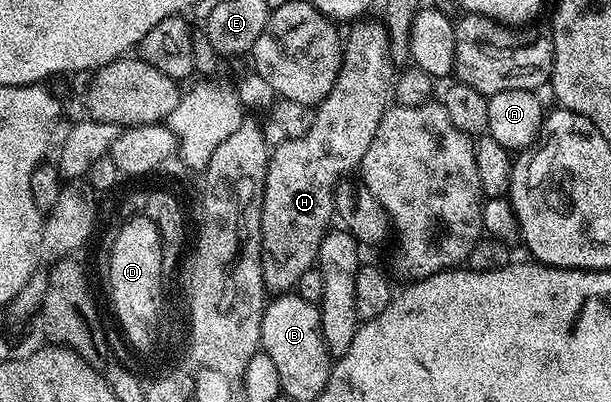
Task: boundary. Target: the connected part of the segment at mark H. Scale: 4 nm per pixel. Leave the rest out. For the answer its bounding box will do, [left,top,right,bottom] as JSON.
[260,16,398,296]

